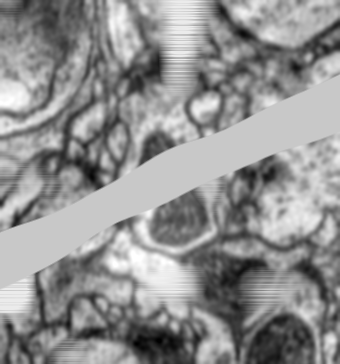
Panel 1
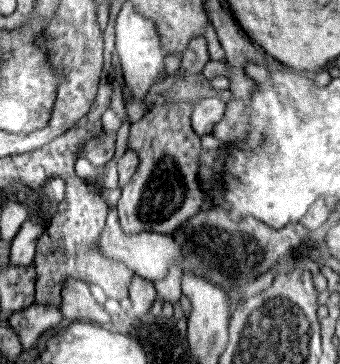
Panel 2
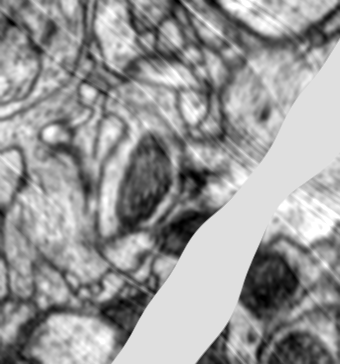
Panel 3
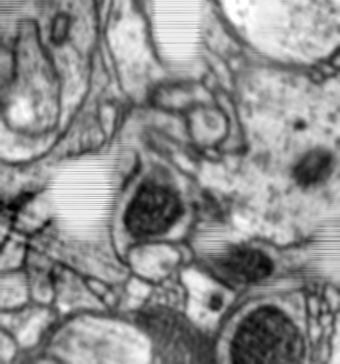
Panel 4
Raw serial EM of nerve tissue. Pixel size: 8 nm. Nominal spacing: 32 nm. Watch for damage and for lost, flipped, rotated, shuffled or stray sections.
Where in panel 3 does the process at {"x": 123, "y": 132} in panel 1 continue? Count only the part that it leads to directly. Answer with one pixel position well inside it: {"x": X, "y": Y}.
{"x": 112, "y": 125}

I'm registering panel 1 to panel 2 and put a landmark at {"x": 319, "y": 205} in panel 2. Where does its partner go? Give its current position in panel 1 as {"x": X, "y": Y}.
{"x": 330, "y": 223}

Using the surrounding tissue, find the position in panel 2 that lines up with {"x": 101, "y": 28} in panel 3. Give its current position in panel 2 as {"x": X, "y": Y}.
{"x": 123, "y": 45}

